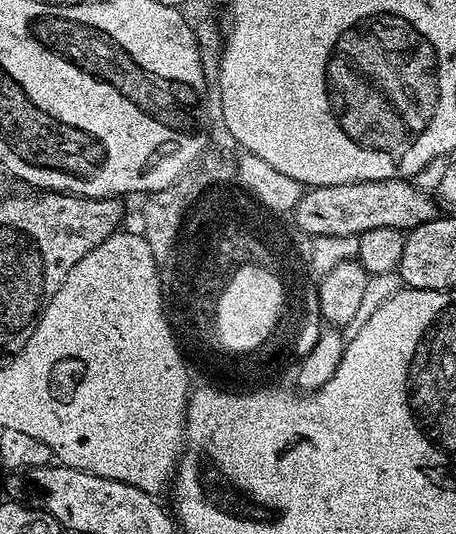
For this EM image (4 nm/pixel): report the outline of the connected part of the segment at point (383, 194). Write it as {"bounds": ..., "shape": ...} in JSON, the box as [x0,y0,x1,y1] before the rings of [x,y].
{"bounds":[290,179,438,238],"shape":[[[408,179],[394,181],[355,181],[354,183],[338,183],[337,185],[317,185],[301,192],[296,208],[292,210],[290,217],[294,219],[295,228],[301,233],[307,233],[310,238],[322,235],[338,235],[339,237],[360,237],[366,231],[374,228],[394,228],[401,231],[413,229],[415,225],[421,225],[432,221],[438,215],[438,205],[431,196],[428,197],[420,189],[412,186]]]}

